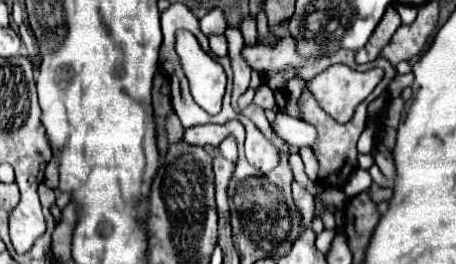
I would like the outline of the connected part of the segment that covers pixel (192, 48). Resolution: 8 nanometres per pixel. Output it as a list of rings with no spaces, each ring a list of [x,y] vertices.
[[[188,31],[176,35],[176,51],[180,55],[184,73],[190,81],[190,91],[194,101],[210,115],[220,113],[226,75],[218,61],[202,51],[198,41]]]

